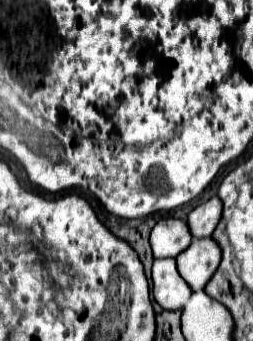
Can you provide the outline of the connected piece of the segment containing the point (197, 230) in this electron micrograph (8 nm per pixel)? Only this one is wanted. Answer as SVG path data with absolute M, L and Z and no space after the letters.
M212 196L208 202L196 206L188 214L188 226L194 238L204 238L210 236L220 222L222 216L222 200L218 196Z

